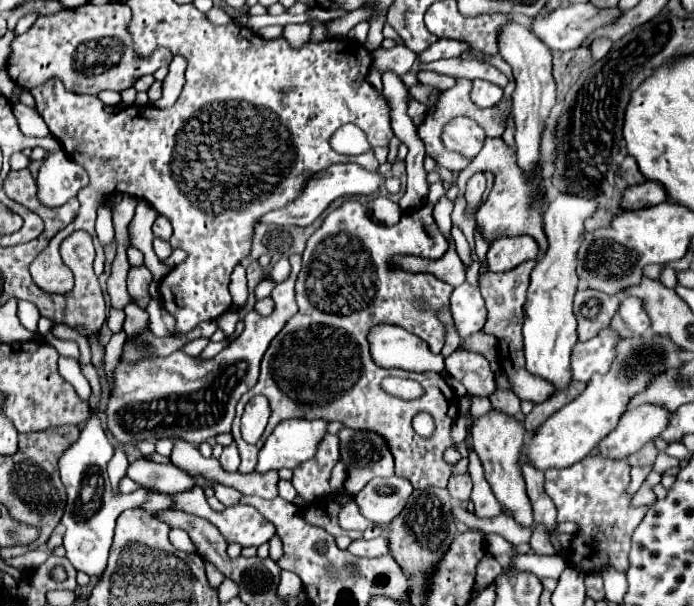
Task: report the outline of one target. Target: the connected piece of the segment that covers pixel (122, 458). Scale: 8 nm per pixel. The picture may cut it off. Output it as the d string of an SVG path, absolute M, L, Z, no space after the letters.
M115 447L115 453L113 453L113 459L109 461L109 481L111 481L111 487L113 487L113 493L119 493L119 481L125 477L127 473L127 467L129 467L129 461L127 461L127 455L121 447Z

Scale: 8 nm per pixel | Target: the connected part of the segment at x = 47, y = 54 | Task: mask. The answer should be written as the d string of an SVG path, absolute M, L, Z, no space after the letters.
M87 3L77 9L63 9L55 15L39 17L23 35L13 39L7 73L25 89L33 89L49 79L59 79L65 89L73 93L97 95L103 89L123 91L139 77L155 73L173 59L169 49L155 49L147 59L135 57L131 37L127 37L127 21L131 21L131 9L123 3Z

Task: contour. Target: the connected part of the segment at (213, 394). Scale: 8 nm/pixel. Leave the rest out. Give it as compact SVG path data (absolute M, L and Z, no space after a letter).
M301 255L289 257L291 261L291 273L287 275L285 281L281 281L273 291L271 291L271 299L275 303L275 309L271 315L261 317L255 311L251 311L243 323L245 329L243 333L233 339L217 357L209 359L207 363L185 355L183 351L175 351L169 357L157 357L157 355L149 355L139 359L137 363L127 363L121 361L115 369L115 389L111 393L109 399L109 407L107 407L107 425L109 431L113 433L113 437L121 443L137 443L143 439L149 441L157 441L157 439L173 439L173 437L183 437L189 443L203 443L219 433L231 433L231 423L235 417L235 405L241 399L241 395L245 391L249 391L259 377L259 363L263 353L267 351L267 345L271 343L271 339L279 333L279 329L283 329L283 325L287 323L289 317L293 317L297 305L295 305L295 277L301 269Z

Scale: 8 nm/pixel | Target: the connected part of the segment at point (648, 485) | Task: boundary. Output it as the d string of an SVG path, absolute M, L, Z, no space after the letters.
M651 471L649 477L643 481L641 489L633 495L633 501L635 505L653 505L655 503L655 493L653 493L653 487L661 481L661 475L657 471Z

